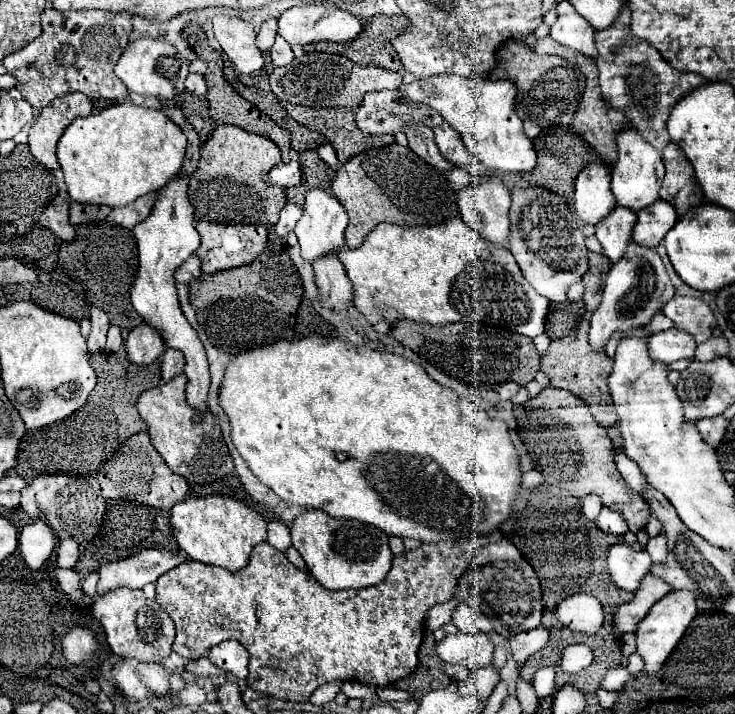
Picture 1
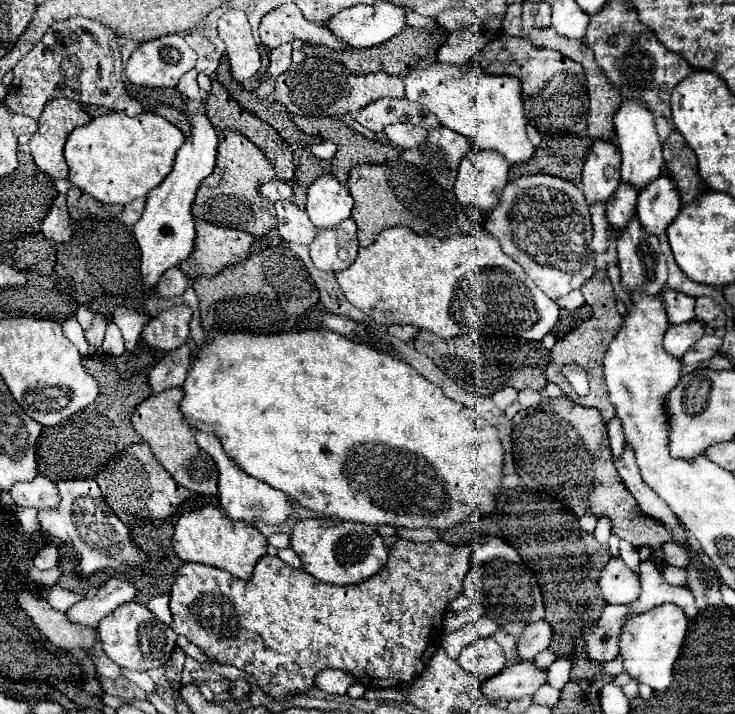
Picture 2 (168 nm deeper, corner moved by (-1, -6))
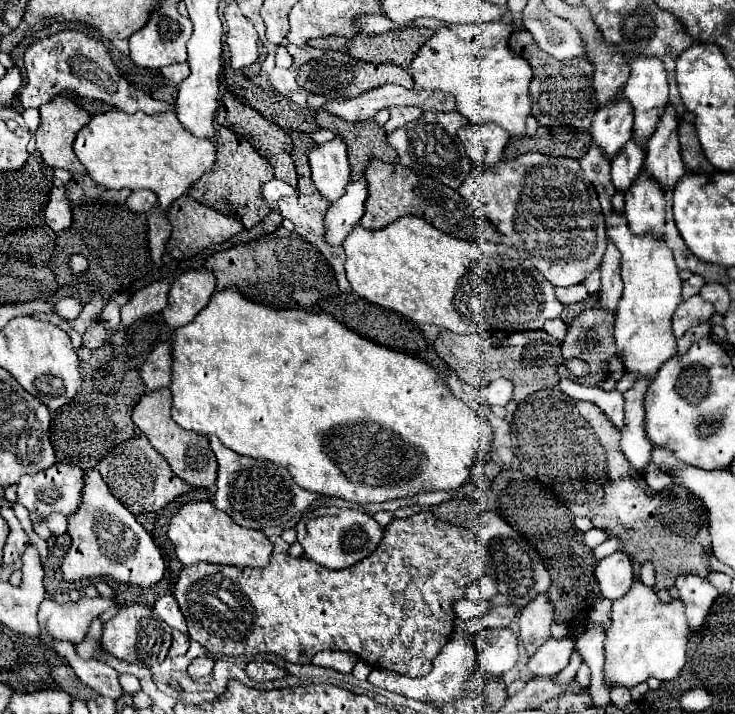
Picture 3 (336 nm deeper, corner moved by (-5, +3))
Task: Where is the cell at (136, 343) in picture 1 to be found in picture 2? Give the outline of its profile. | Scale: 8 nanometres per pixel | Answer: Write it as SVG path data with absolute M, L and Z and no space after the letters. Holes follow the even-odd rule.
M172 307L154 317L142 331L144 345L156 351L178 349L188 339L190 315L188 307Z

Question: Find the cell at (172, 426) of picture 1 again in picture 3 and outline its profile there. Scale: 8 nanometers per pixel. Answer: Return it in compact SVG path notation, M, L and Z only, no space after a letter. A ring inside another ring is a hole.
M160 388L154 392L146 392L140 402L132 410L132 422L146 434L150 444L168 460L172 472L182 478L184 482L198 486L198 488L210 488L216 482L216 456L210 450L208 438L204 434L188 432L170 418L170 406L172 406L172 396L168 394L168 388Z

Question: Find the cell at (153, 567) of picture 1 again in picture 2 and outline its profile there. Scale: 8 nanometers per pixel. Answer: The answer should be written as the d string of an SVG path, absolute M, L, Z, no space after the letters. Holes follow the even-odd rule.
M110 579L98 589L96 597L88 599L86 603L80 601L80 603L72 605L68 611L68 617L74 623L96 627L102 617L110 615L118 605L128 603L134 597L136 597L134 583L130 583L126 579Z

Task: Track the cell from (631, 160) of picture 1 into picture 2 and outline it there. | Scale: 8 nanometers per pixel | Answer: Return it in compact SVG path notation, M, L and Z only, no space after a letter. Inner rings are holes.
M624 101L620 105L620 111L616 111L614 127L618 149L622 153L622 183L632 185L636 191L642 191L664 173L662 145L656 135L652 113L640 101Z

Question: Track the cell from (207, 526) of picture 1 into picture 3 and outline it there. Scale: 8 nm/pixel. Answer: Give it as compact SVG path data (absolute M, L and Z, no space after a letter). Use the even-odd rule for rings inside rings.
M210 502L184 504L178 510L178 514L170 520L168 538L172 540L176 556L184 566L192 566L196 562L208 562L208 564L264 568L268 566L272 554L272 542L264 536L264 532L236 526L232 518L228 518L228 514L216 510Z

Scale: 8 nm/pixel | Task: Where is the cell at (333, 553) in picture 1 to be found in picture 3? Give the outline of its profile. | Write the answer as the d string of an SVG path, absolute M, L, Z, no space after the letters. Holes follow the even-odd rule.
M318 508L314 512L306 512L296 524L296 534L304 554L310 560L334 570L348 568L364 560L378 548L378 542L382 540L380 524L376 524L372 516L352 508Z

